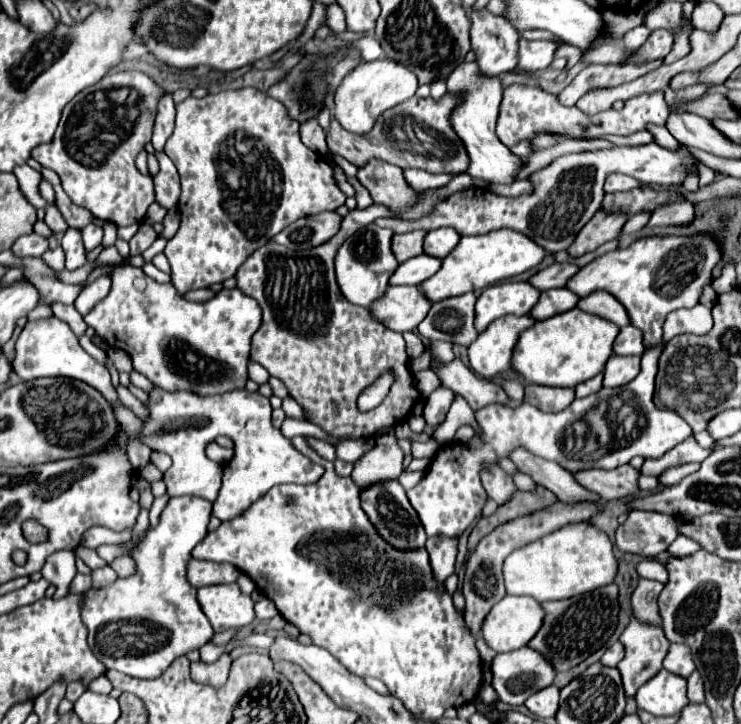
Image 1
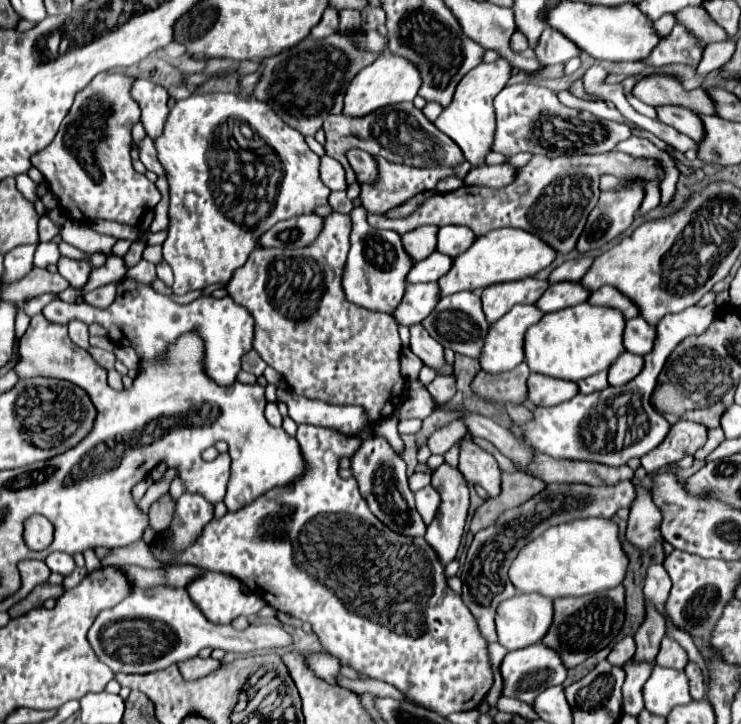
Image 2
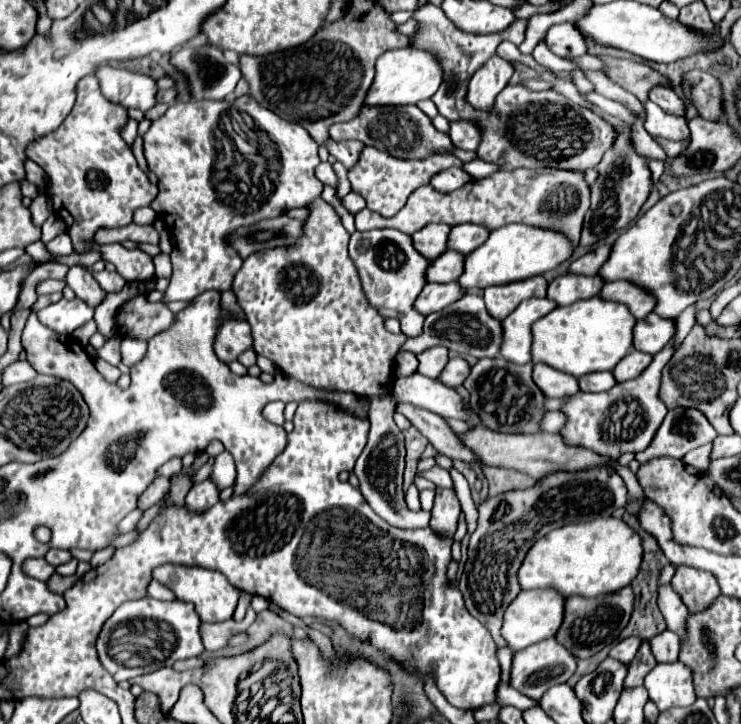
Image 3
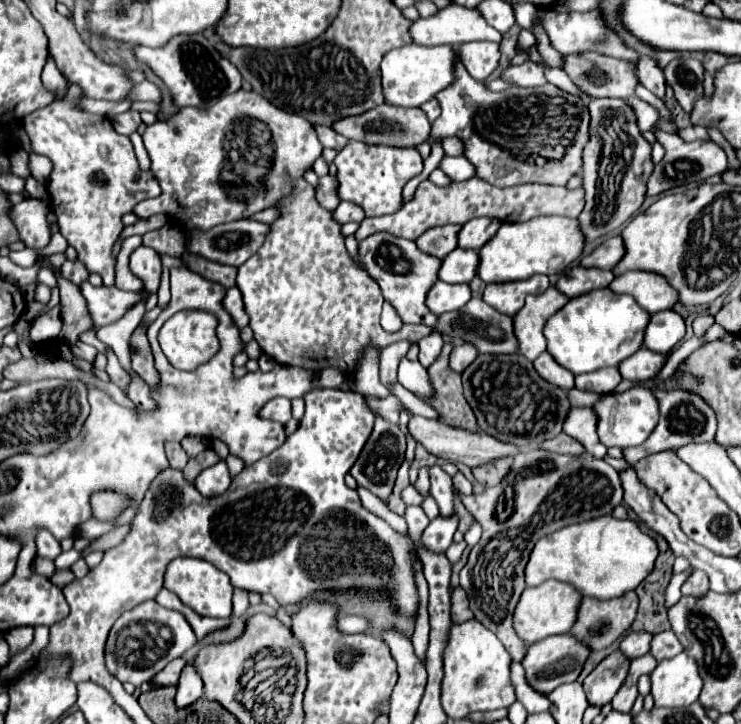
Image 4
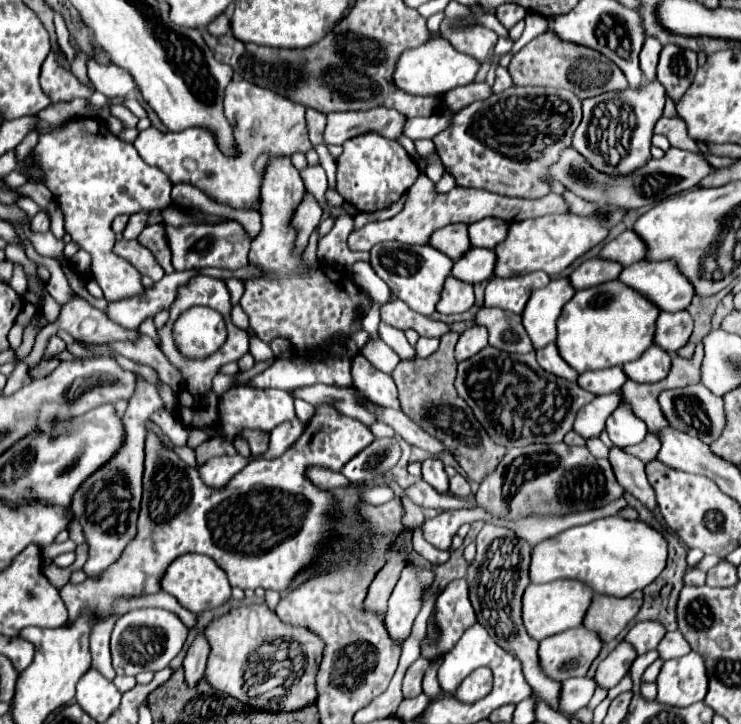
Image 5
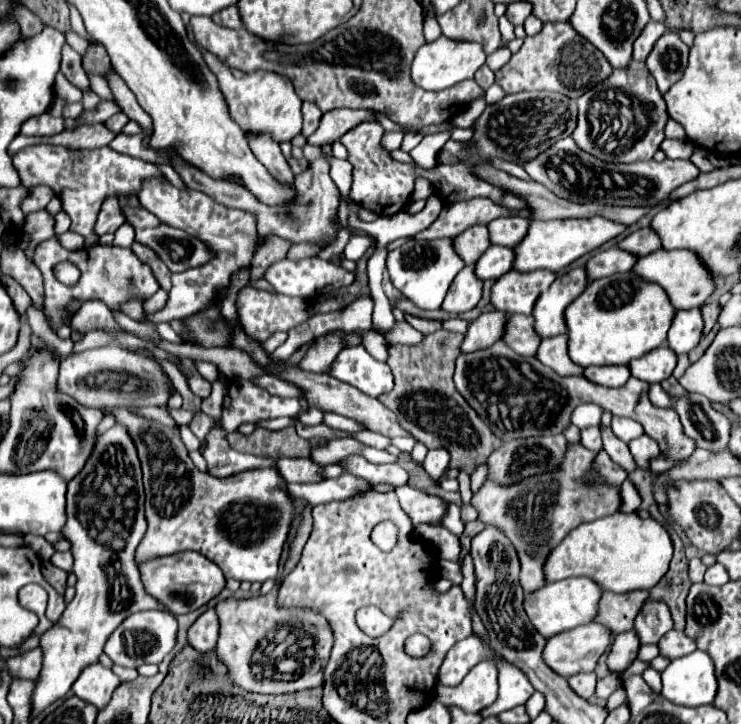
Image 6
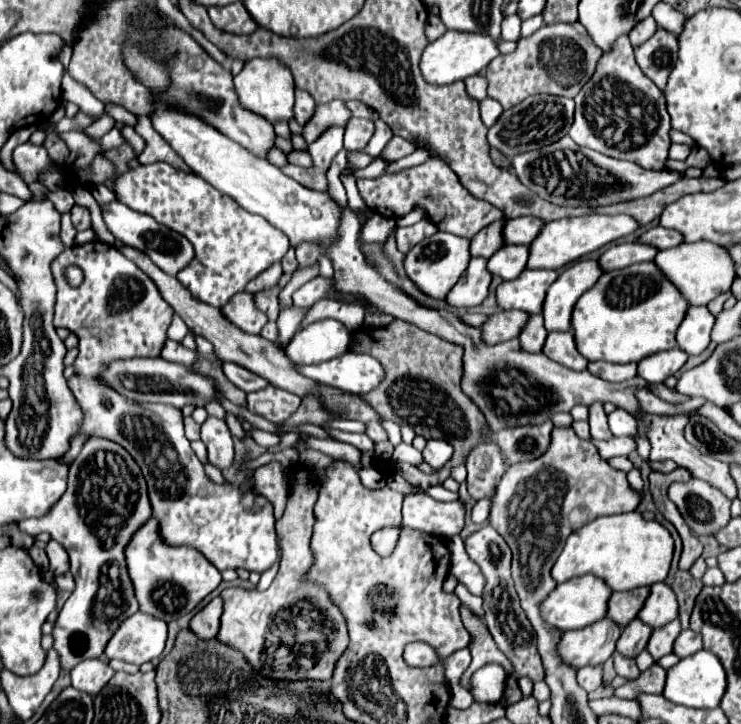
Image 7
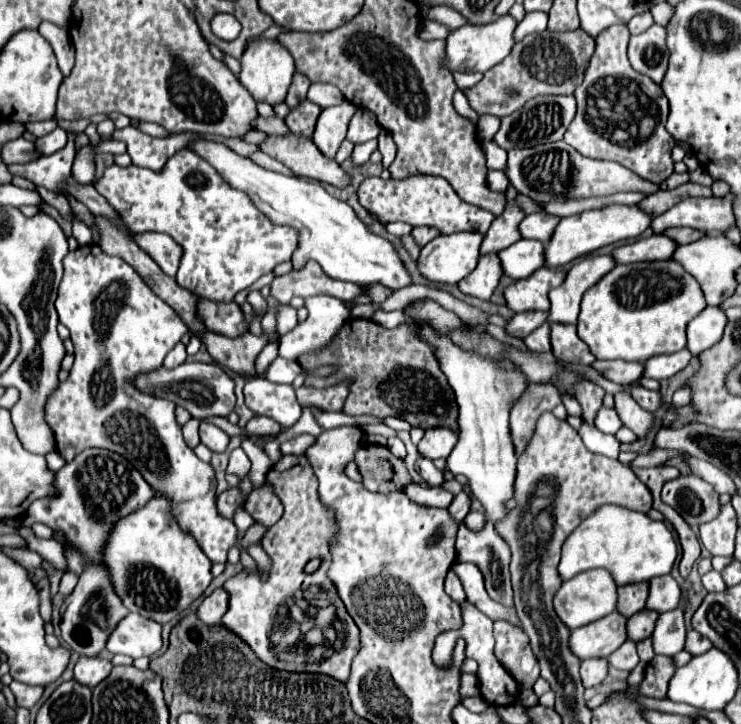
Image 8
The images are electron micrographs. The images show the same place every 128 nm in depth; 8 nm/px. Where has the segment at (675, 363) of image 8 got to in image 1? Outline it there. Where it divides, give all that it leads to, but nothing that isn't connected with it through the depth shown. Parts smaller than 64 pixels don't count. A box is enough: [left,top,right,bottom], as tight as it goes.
[604,356,640,388]

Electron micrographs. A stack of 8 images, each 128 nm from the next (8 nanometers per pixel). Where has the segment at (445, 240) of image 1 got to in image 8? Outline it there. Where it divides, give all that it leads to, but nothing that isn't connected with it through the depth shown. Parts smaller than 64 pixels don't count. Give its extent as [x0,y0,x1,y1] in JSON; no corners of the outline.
[518,212,558,244]

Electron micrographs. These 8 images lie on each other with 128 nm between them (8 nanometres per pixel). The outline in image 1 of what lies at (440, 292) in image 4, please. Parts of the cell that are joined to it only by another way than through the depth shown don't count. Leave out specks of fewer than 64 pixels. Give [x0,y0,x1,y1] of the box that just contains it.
[370,286,430,332]

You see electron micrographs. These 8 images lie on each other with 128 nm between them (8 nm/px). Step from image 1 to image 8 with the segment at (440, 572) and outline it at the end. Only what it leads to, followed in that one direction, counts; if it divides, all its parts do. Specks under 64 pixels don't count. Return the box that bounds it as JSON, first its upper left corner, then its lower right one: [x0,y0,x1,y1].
[418,428,458,460]

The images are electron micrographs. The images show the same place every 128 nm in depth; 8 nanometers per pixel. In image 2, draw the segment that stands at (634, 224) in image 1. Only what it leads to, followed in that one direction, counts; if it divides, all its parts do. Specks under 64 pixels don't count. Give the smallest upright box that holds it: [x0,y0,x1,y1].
[638,182,660,216]

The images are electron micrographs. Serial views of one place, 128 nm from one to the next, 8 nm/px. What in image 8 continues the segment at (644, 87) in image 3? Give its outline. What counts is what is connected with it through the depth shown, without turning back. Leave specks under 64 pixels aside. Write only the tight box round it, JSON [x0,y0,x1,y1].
[464,28,594,118]

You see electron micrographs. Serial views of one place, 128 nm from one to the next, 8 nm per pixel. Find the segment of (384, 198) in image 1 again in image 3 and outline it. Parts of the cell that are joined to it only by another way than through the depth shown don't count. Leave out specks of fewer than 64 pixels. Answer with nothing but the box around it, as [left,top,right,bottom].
[328,140,364,170]

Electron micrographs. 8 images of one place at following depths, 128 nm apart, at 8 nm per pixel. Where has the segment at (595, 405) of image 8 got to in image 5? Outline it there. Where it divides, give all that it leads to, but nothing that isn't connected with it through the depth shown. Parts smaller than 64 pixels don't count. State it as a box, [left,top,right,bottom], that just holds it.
[610,448,658,510]

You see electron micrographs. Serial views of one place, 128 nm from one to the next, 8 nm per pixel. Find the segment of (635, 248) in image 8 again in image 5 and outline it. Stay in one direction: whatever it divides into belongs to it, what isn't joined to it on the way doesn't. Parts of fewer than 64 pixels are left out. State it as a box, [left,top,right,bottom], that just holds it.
[570,258,622,290]

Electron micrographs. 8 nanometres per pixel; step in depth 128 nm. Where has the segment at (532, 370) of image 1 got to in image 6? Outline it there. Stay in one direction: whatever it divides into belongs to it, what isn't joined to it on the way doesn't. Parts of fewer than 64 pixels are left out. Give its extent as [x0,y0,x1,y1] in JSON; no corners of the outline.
[564,272,674,368]

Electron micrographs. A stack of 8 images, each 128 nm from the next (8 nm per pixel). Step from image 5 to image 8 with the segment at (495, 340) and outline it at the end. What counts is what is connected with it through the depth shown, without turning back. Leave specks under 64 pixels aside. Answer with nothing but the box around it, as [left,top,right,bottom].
[524,322,550,352]

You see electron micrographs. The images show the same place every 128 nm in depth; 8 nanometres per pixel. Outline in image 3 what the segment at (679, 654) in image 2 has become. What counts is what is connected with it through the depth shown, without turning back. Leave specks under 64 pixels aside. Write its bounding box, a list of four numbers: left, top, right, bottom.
[650,630,680,662]

